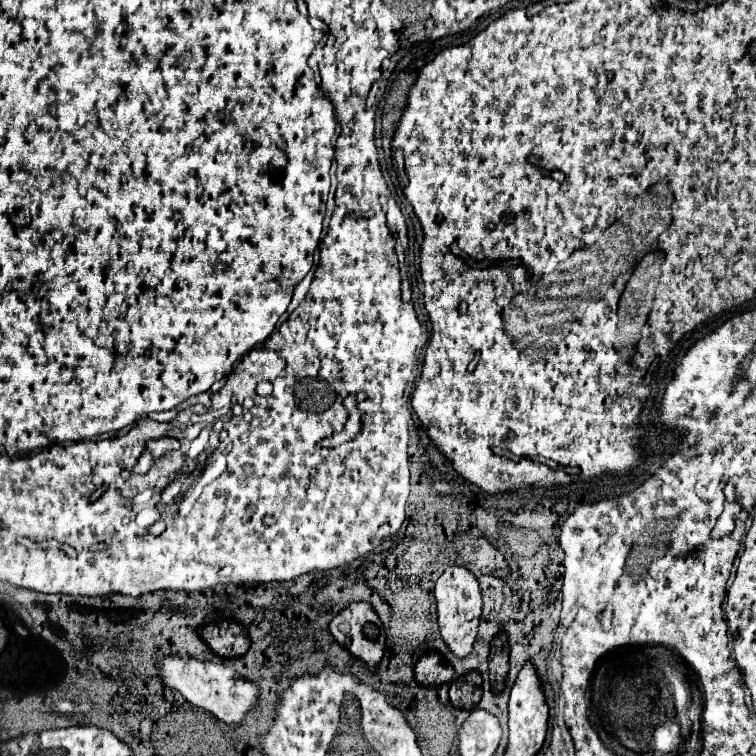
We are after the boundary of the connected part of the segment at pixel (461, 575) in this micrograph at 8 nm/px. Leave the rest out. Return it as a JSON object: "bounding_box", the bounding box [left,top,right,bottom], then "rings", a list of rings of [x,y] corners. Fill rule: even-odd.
{"bounding_box":[435,566,481,658],"rings":[[[463,566],[447,568],[435,584],[435,600],[437,600],[437,618],[439,632],[447,648],[455,658],[467,658],[473,652],[475,636],[479,634],[479,618],[481,618],[481,588],[477,578]]]}

